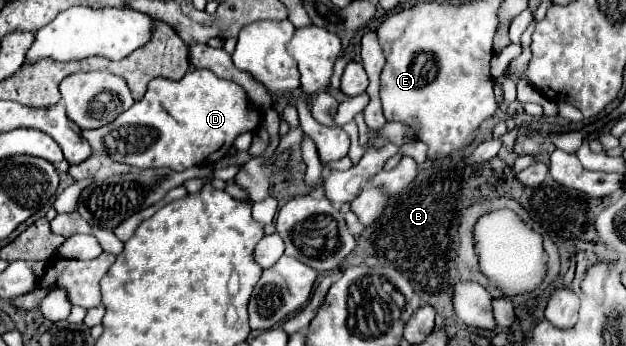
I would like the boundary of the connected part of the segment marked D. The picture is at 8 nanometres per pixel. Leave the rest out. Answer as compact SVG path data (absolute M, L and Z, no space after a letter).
M209 69L189 71L181 81L153 79L143 99L121 113L107 127L83 131L91 149L111 161L129 165L155 163L185 171L195 165L213 163L229 153L237 135L259 128L260 109L249 109L249 99L241 85L217 77Z

